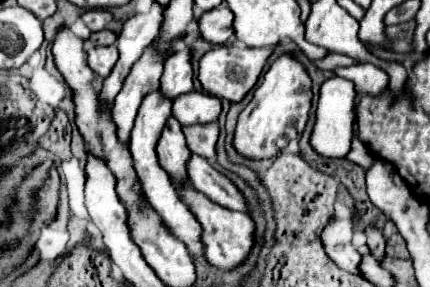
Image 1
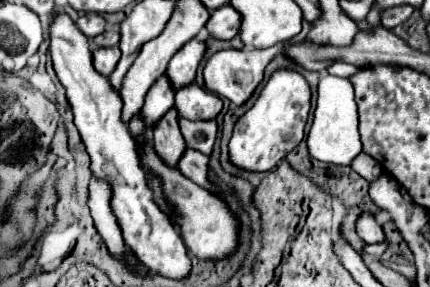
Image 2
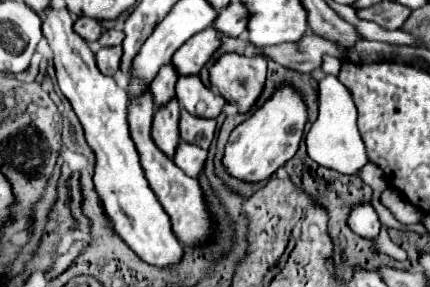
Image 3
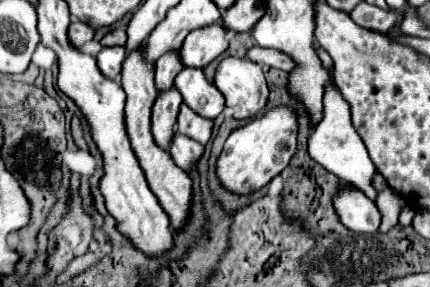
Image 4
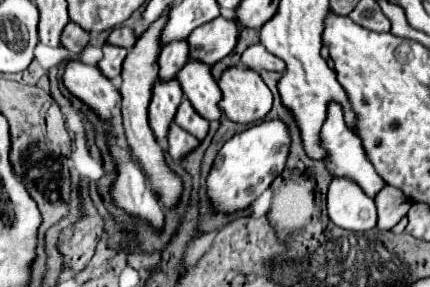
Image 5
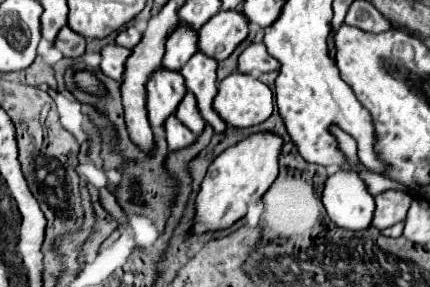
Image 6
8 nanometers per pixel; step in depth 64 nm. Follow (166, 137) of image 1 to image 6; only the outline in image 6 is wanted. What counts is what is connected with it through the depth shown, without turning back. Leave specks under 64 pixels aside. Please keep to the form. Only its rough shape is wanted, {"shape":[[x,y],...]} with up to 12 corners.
{"shape":[[160,66],[146,82],[152,126],[176,112],[184,76]]}

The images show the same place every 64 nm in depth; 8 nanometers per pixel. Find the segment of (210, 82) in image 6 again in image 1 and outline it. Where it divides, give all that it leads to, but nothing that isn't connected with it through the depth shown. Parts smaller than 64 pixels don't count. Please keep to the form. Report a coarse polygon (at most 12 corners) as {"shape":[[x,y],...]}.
{"shape":[[188,92],[172,114],[182,126],[214,122],[220,98]]}

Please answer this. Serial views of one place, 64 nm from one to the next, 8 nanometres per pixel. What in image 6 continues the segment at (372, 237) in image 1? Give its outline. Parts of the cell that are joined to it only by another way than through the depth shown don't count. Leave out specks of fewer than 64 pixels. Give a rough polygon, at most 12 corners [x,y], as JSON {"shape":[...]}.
{"shape":[[352,170],[328,176],[322,204],[332,222],[364,230],[374,198]]}

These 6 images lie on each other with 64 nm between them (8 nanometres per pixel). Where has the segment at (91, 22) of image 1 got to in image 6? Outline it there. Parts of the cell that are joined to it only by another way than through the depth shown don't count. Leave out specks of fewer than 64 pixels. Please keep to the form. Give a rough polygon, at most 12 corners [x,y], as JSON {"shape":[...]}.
{"shape":[[64,26],[54,40],[66,58],[78,58],[86,40]]}

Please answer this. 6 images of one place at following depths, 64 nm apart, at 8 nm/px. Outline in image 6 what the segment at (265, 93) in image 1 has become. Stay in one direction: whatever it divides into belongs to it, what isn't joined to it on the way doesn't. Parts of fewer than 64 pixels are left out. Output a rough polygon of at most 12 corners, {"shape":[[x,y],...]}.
{"shape":[[244,138],[208,168],[192,234],[246,216],[278,176],[282,140]]}

